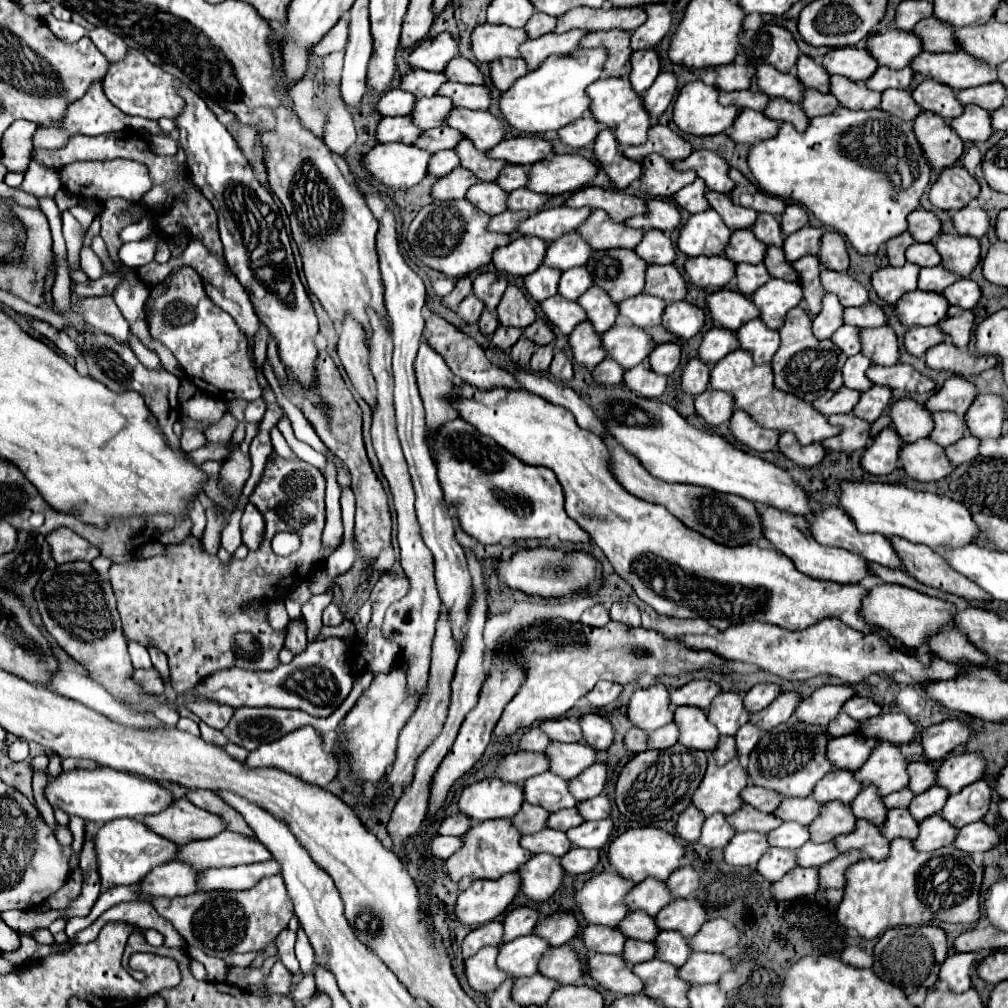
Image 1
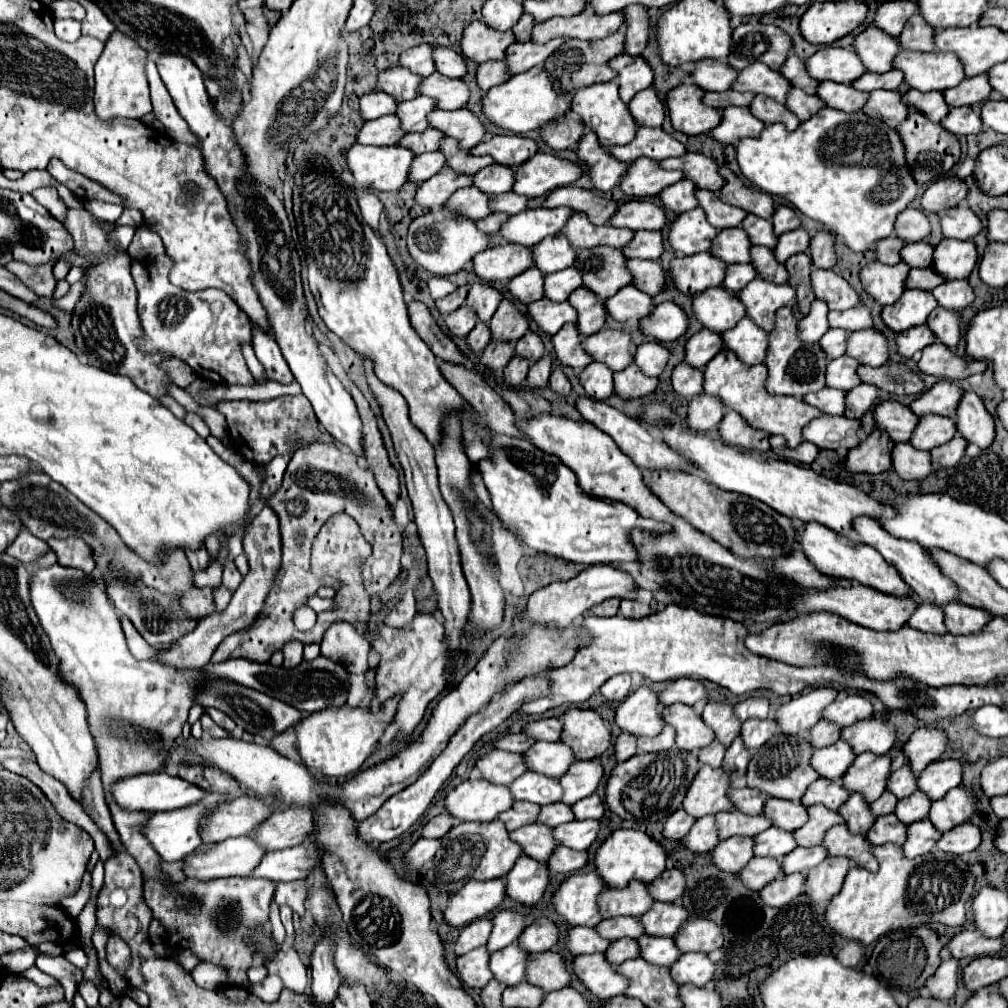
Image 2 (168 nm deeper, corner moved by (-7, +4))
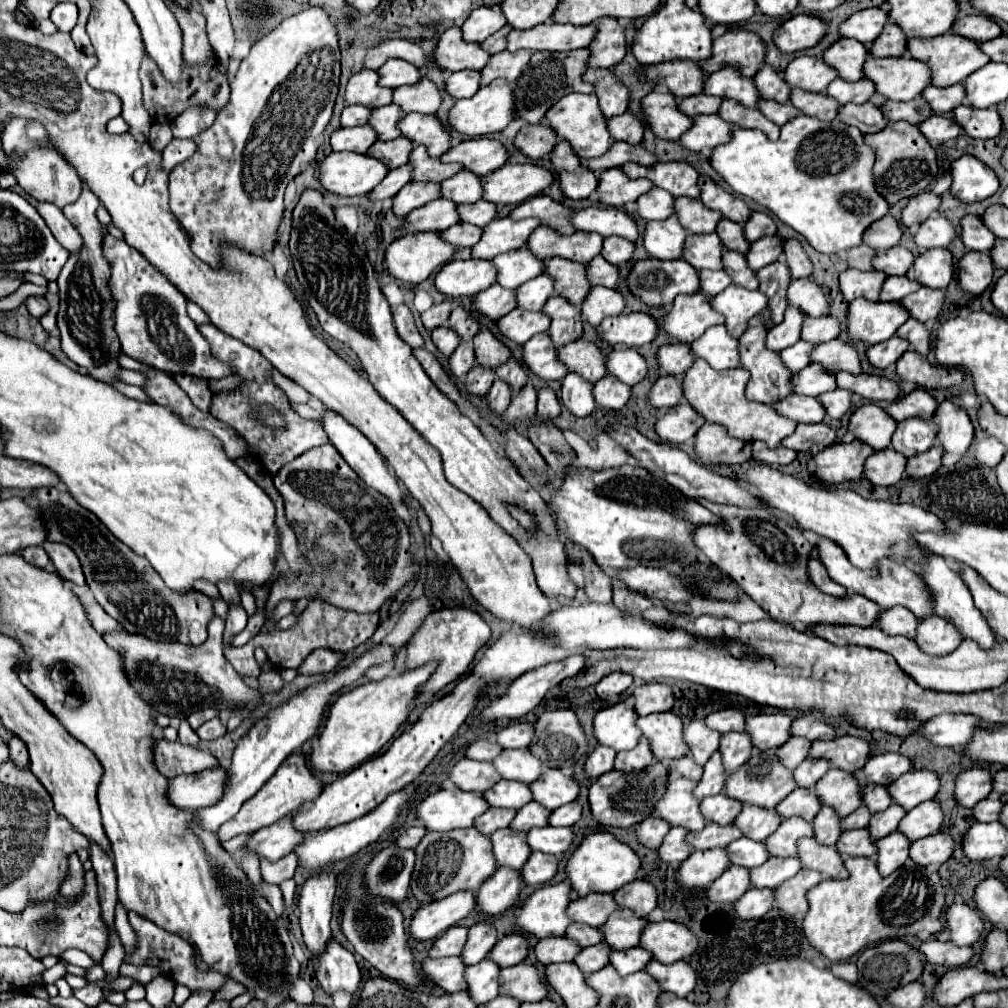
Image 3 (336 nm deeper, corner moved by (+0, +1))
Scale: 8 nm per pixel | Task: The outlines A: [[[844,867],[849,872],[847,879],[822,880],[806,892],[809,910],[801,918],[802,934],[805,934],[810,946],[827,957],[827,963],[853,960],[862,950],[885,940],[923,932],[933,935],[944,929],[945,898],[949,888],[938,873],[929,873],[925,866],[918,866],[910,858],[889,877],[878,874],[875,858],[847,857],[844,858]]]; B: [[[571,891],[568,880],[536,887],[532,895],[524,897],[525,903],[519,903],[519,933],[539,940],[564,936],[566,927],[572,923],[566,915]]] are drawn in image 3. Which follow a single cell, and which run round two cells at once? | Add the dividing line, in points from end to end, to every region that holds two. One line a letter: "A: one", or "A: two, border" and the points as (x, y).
A: one
B: one

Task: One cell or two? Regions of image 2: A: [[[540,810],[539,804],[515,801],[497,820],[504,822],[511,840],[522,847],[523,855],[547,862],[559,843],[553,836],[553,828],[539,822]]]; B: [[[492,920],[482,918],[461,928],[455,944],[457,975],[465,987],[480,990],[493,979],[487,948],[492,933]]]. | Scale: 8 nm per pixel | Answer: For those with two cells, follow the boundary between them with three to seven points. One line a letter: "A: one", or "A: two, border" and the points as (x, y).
A: two, border (538, 822), (527, 823), (509, 832)
B: two, border (486, 945), (479, 945), (466, 953), (457, 955)

